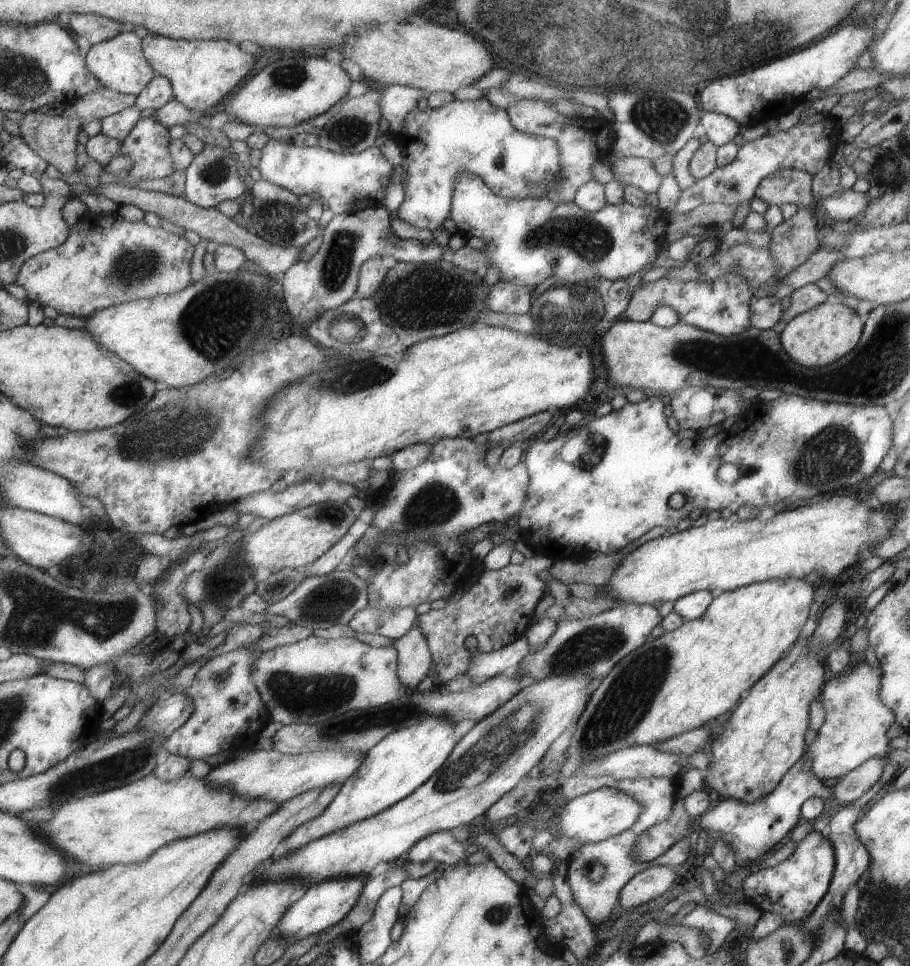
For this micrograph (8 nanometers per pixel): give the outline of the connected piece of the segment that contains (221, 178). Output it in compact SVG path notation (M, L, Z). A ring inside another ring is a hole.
M205 144L200 154L193 156L190 167L185 171L186 198L194 205L213 209L220 202L229 199L238 199L244 194L246 186L238 174L238 156L232 148L224 149L218 146Z

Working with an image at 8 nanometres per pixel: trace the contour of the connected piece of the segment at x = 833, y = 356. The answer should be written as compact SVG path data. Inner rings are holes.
M835 300L821 303L810 311L796 316L786 324L779 338L784 351L794 362L815 369L830 365L854 350L862 339L864 326L856 311Z

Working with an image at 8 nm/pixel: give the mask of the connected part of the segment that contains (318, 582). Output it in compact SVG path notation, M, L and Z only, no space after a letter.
M334 570L327 576L306 578L289 596L270 605L265 611L288 618L297 626L315 629L330 629L333 625L348 625L352 618L365 607L369 606L368 583L352 570L338 572Z

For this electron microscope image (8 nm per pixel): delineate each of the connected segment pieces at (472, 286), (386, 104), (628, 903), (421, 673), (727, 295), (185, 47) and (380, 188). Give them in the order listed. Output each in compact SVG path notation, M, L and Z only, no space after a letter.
M436 260L429 264L415 264L398 261L396 266L385 275L384 282L372 297L381 313L381 320L390 326L391 330L398 336L404 350L414 344L426 341L433 337L442 337L462 328L477 324L475 318L479 312L488 313L485 299L491 286L483 286L483 276L472 273L456 266L451 262Z
M390 85L379 98L379 110L390 123L390 131L401 132L405 117L418 105L421 96L428 96L422 90L405 86Z
M667 865L652 866L636 874L622 888L619 900L623 912L625 913L632 907L646 906L649 901L669 890L675 878L673 868Z
M413 628L394 643L398 652L397 674L406 688L412 691L430 672L431 650L421 629Z
M727 273L710 283L700 280L683 282L663 277L656 282L641 284L630 300L621 318L628 321L647 322L651 320L655 306L669 305L676 310L680 322L724 337L732 337L751 328L749 303L753 291L737 273Z
M150 33L141 40L143 54L155 75L165 77L170 83L173 91L173 98L177 99L188 110L200 111L203 115L209 114L216 108L220 108L221 102L235 86L242 82L252 66L254 66L254 56L242 52L236 44L232 42L210 41L188 41L185 39L172 39L161 35Z
M270 138L261 150L262 158L258 167L264 181L272 182L298 197L318 194L334 215L351 213L359 208L384 206L394 167L376 147L368 148L359 154L340 155L318 145L299 148L292 142Z

